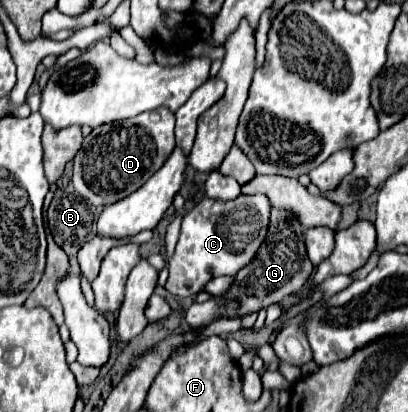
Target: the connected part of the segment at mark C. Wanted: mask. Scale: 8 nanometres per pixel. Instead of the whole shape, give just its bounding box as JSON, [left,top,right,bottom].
[165,194,271,296]

